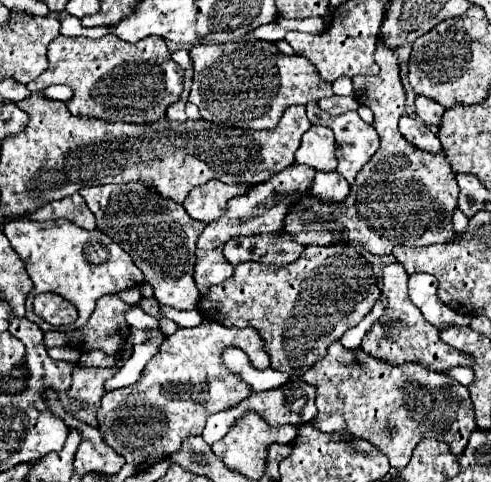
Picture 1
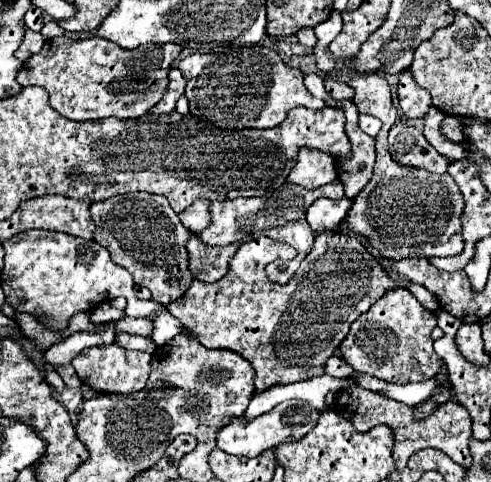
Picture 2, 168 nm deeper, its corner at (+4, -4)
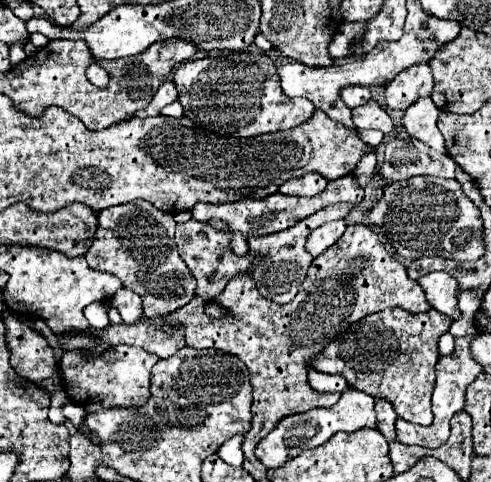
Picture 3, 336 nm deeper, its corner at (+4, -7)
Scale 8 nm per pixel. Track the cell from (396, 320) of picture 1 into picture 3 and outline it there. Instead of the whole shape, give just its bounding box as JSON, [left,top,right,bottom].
[311,307,453,425]

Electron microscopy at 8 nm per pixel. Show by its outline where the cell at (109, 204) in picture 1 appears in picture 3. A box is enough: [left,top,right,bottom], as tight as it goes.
[85,199,195,317]

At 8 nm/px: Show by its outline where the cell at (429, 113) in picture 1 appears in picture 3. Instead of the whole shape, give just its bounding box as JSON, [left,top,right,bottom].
[385,63,433,111]

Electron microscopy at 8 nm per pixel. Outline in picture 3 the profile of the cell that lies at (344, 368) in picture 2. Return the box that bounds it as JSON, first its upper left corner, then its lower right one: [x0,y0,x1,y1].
[309,369,347,391]

